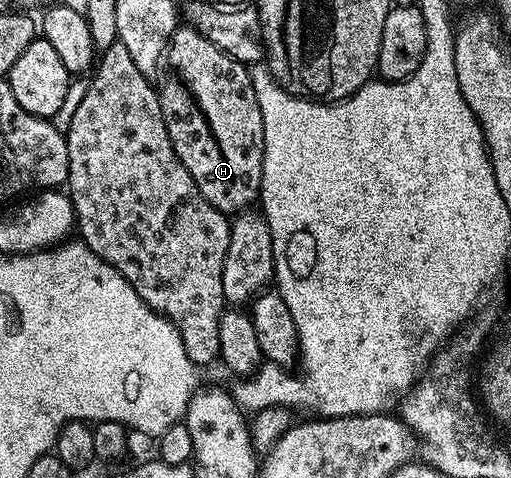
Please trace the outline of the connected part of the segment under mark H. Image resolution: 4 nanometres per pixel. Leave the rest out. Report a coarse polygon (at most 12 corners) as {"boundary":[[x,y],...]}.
{"boundary":[[177,26],[158,75],[170,141],[225,213],[260,194],[251,70]]}

